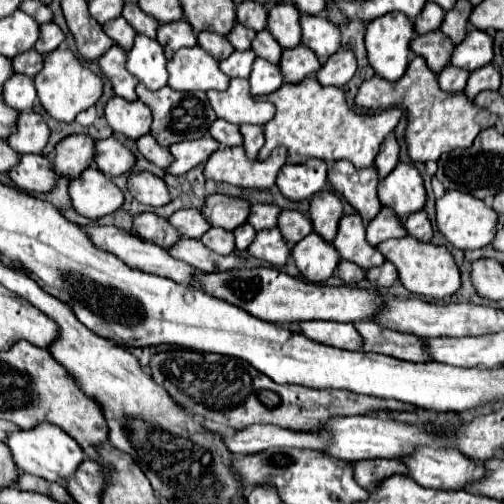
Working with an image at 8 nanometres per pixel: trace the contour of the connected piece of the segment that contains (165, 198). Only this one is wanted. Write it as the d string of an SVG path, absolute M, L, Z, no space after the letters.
M149 171L129 175L129 191L139 203L151 205L151 207L161 207L171 201L171 193L165 181Z

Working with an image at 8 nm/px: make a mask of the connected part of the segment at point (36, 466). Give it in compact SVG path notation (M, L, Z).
M41 421L31 429L17 429L7 433L7 447L11 449L15 465L31 475L43 477L47 481L63 481L65 477L71 477L77 469L77 465L85 459L81 447L77 447L75 439L69 437L63 429L57 425L51 425L49 421Z

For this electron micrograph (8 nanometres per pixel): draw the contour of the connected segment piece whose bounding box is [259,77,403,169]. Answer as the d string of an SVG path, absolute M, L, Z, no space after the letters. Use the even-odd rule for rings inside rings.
M305 77L301 83L295 85L285 83L281 89L259 99L269 99L277 107L275 117L265 123L265 145L259 151L261 161L267 159L277 145L283 145L287 147L289 159L293 163L305 163L307 159L317 157L323 161L347 159L357 169L371 167L385 135L397 127L403 115L399 107L391 107L375 115L355 113L347 105L343 89L323 87L315 77Z

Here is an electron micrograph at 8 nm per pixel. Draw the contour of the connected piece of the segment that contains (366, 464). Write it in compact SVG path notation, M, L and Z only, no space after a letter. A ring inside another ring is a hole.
M365 459L353 463L353 477L367 491L373 491L375 483L395 473L407 473L405 465L397 459Z

